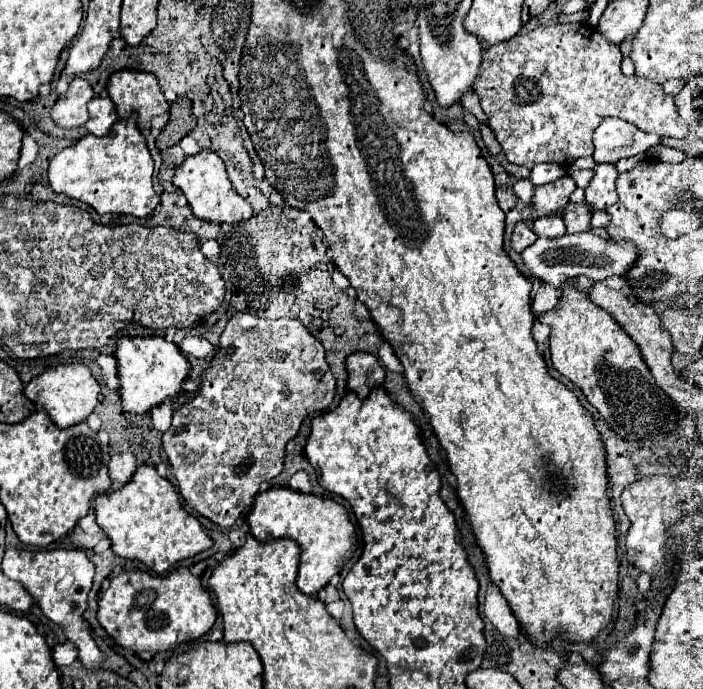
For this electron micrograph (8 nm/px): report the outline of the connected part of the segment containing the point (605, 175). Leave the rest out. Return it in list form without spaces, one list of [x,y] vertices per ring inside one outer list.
[[[597,164],[595,166],[595,176],[585,188],[585,202],[593,210],[607,210],[611,204],[617,202],[617,192],[615,192],[615,178],[617,178],[617,168],[613,164]]]

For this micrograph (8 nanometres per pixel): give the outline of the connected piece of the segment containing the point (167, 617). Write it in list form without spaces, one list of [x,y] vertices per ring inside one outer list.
[[[177,568],[163,576],[153,576],[143,570],[123,570],[111,578],[109,588],[99,598],[97,620],[115,642],[131,652],[161,652],[181,642],[201,638],[213,624],[217,612],[211,596],[203,590],[197,576],[189,568]]]

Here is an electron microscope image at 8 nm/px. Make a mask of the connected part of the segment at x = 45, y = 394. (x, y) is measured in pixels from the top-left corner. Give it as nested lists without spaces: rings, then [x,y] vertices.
[[[59,364],[53,368],[47,368],[43,374],[35,376],[27,386],[25,386],[25,396],[43,406],[49,414],[49,418],[59,426],[59,428],[67,428],[77,424],[79,420],[83,422],[93,408],[97,406],[97,398],[99,398],[101,386],[97,382],[97,378],[91,374],[91,370],[85,364]]]

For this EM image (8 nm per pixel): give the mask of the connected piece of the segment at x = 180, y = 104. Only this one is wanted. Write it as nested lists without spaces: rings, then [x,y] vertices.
[[[187,98],[175,100],[175,102],[171,104],[169,116],[171,116],[171,118],[169,118],[167,126],[161,130],[161,134],[159,134],[157,140],[155,140],[155,144],[157,144],[159,150],[165,150],[165,148],[175,146],[175,144],[177,144],[183,136],[187,136],[187,134],[195,128],[195,124],[197,124],[197,120],[195,120],[195,116],[193,116],[193,112],[191,112],[191,100],[187,100]]]

